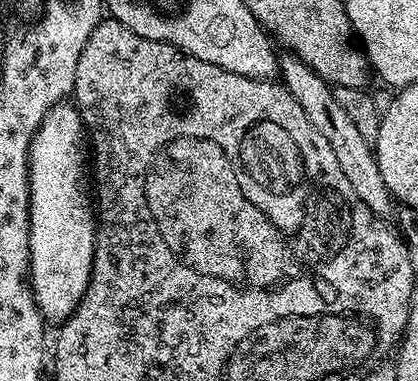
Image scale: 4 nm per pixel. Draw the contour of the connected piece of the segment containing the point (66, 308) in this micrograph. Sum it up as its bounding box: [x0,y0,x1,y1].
[30,104,96,324]

